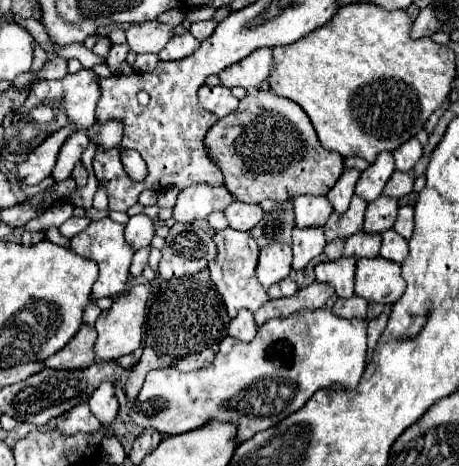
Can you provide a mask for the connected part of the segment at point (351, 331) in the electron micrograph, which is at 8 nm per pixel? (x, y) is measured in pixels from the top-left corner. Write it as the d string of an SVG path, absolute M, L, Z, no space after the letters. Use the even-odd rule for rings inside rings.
M324 307L300 311L288 319L264 323L250 343L224 337L214 363L206 369L180 373L176 367L164 367L150 371L134 401L132 419L162 435L182 435L210 421L228 423L234 413L240 417L240 421L232 421L238 427L236 441L242 443L302 409L320 387L356 387L364 367L366 321L340 319Z

